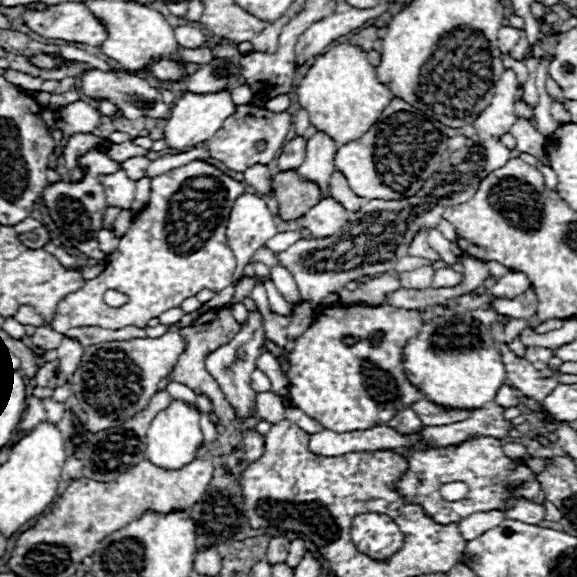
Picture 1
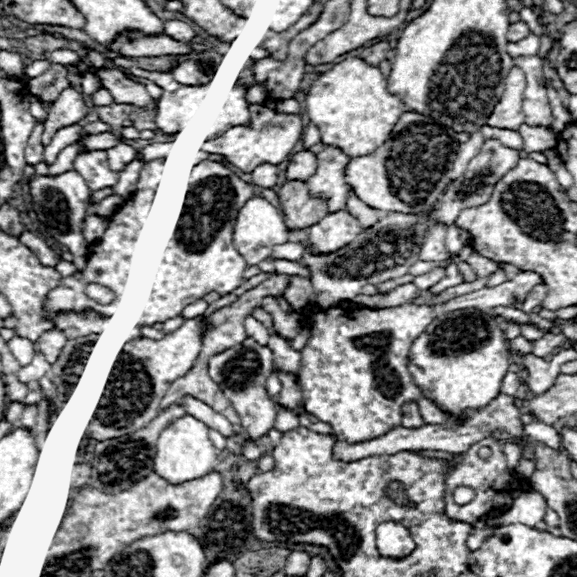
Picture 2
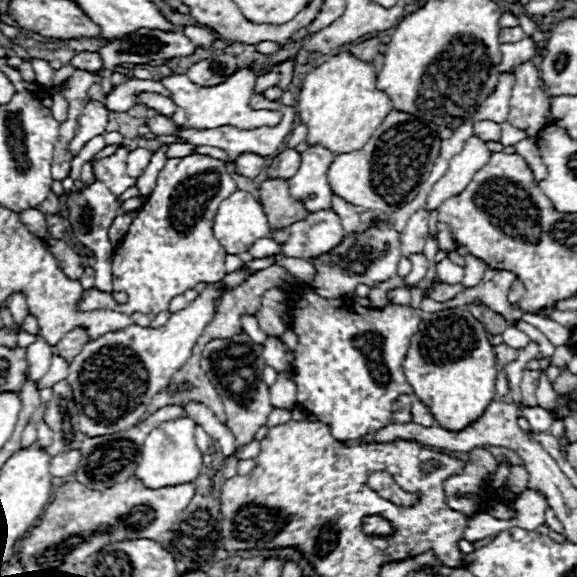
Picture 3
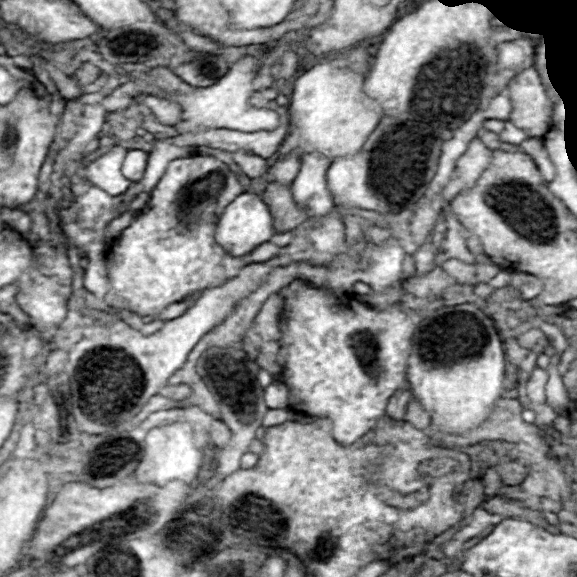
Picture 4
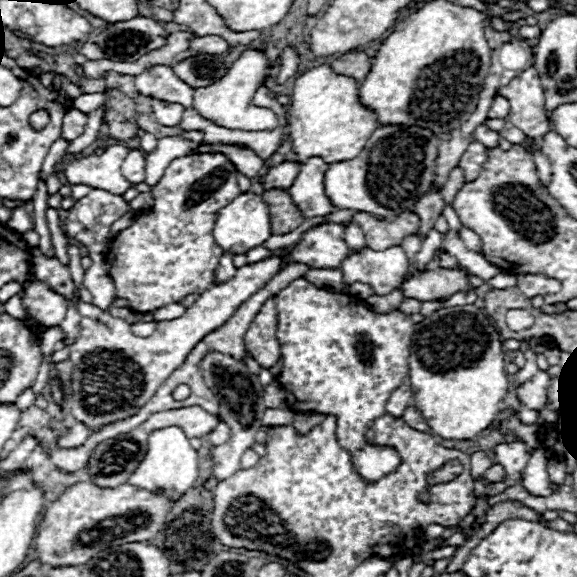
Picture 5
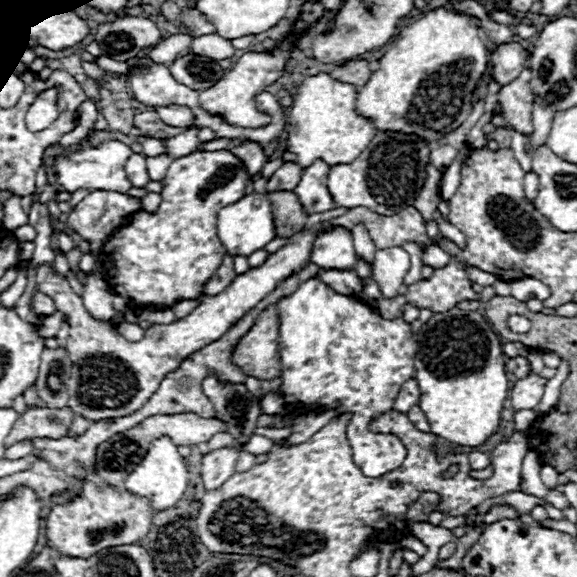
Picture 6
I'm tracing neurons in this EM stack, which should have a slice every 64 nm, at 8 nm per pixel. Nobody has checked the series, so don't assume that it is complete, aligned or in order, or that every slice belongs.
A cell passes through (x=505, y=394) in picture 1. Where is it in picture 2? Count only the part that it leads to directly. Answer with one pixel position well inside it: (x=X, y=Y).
(x=510, y=387)

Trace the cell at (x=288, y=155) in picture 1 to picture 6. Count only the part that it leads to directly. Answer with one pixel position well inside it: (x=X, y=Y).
(x=287, y=177)

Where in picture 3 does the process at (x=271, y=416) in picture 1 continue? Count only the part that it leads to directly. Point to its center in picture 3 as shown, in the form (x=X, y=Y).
(x=279, y=415)

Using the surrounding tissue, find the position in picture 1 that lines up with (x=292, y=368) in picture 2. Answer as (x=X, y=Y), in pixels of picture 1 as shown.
(x=281, y=363)

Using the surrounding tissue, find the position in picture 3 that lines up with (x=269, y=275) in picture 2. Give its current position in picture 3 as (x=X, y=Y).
(x=256, y=267)

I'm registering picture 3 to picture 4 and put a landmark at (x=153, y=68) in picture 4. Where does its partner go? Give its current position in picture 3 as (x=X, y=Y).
(x=157, y=67)

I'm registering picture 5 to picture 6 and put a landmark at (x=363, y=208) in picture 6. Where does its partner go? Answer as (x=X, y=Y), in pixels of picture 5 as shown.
(x=359, y=213)

